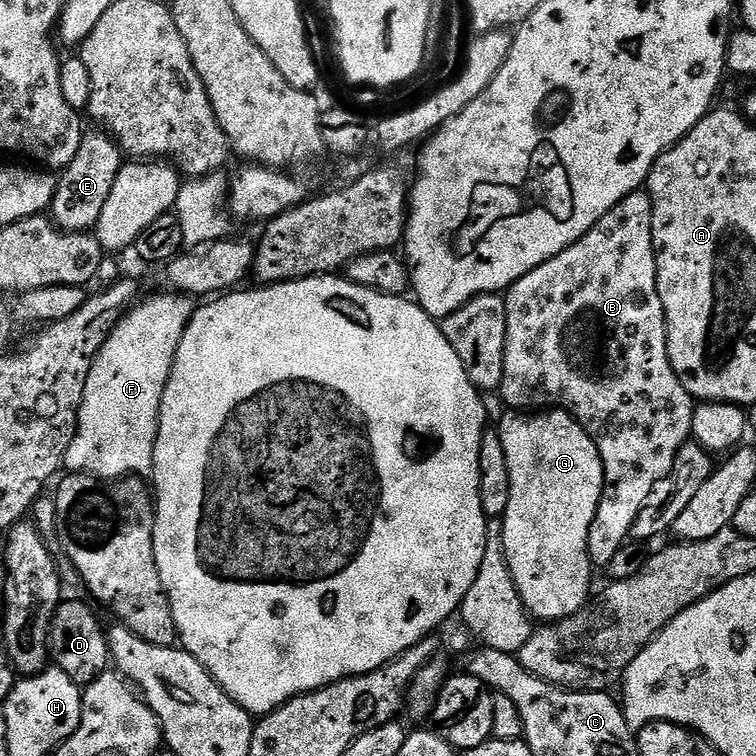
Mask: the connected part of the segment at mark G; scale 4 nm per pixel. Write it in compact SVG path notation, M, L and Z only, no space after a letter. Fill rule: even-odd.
M568 412L505 413L498 431L510 470L510 506L502 517L506 562L525 608L537 621L569 620L593 595L588 531L604 493L602 458L590 434Z

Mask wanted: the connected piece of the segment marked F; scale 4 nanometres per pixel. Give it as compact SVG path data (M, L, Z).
M167 295L141 299L129 308L96 356L86 378L77 430L64 458L63 467L69 473L97 476L100 480L119 480L133 474L144 478L151 473L160 403L182 334L194 311L189 297Z

